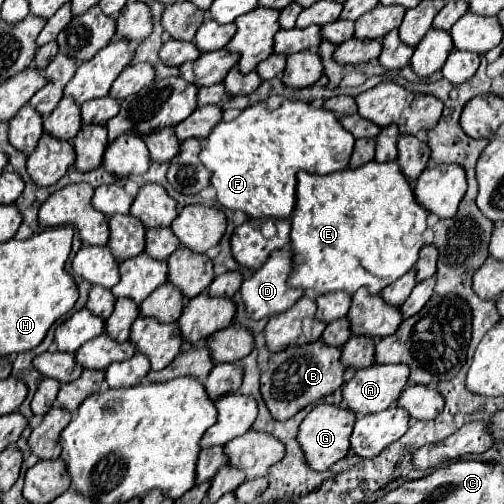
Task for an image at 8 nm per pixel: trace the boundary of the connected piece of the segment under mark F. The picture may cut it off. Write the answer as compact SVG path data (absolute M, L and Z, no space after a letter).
M264 101L246 107L232 121L220 121L212 133L202 141L202 163L212 171L212 185L216 189L222 207L232 211L244 211L248 217L260 219L286 219L294 211L296 201L296 173L310 171L318 175L334 173L348 167L354 135L346 131L332 111L314 109L306 101L284 101L278 109L270 111Z

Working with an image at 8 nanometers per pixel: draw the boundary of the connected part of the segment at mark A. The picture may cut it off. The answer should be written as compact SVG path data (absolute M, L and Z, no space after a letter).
M404 363L372 365L358 369L356 375L342 385L344 401L356 415L378 413L394 405L408 381L410 369Z

